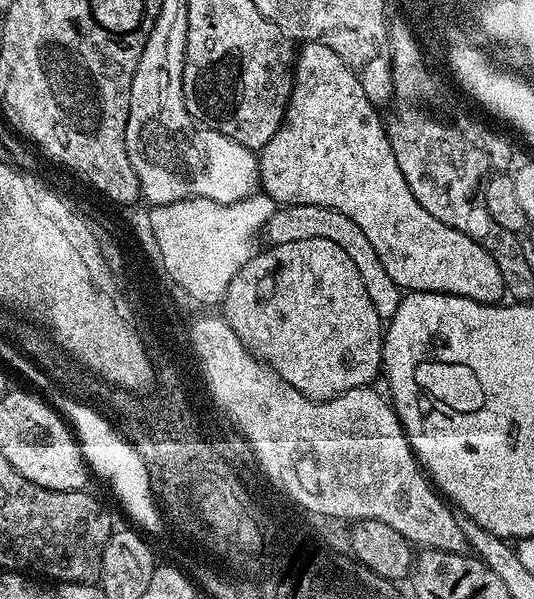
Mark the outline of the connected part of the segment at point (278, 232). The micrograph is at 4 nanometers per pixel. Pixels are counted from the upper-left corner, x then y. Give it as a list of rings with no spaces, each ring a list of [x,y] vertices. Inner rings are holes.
[[[288,204],[279,207],[272,214],[272,218],[268,218],[264,229],[264,240],[265,236],[267,240],[265,243],[270,246],[284,242],[300,242],[304,238],[328,238],[328,242],[336,242],[340,250],[344,250],[344,254],[352,258],[356,270],[360,270],[364,291],[368,293],[368,298],[372,301],[378,317],[383,322],[389,322],[396,314],[404,295],[403,289],[398,288],[396,282],[392,282],[388,270],[384,270],[384,262],[380,262],[380,254],[376,254],[364,230],[360,230],[360,226],[356,226],[356,222],[348,218],[348,214],[340,214],[340,210],[315,204]]]

